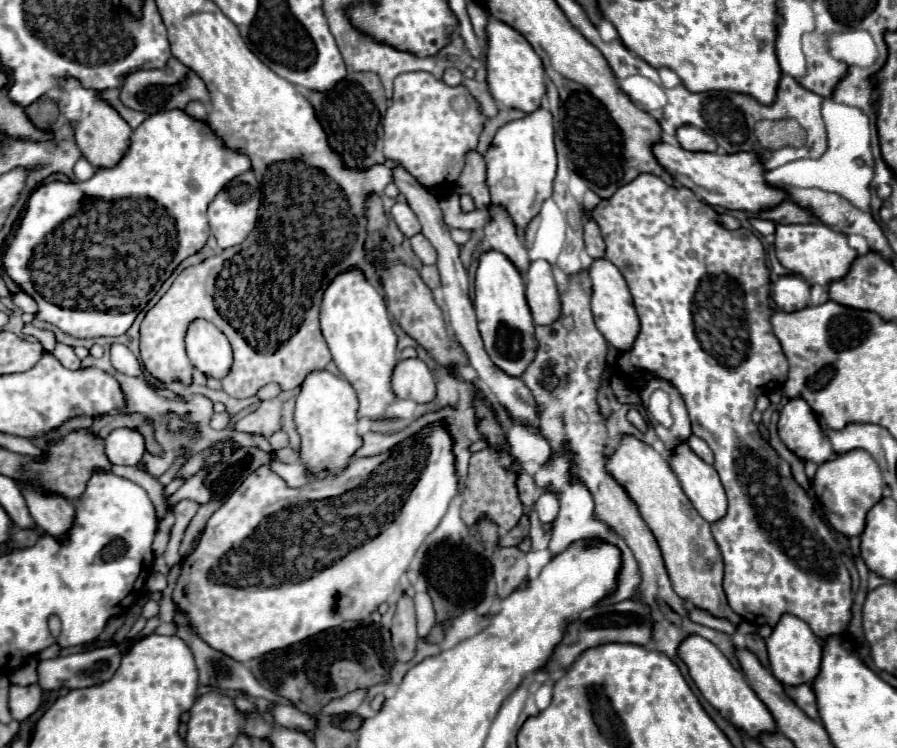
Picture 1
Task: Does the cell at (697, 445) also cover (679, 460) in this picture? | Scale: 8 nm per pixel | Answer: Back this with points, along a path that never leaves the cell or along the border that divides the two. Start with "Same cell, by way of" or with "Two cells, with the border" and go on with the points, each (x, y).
Two cells, with the border (687, 442), (690, 449), (702, 461), (713, 465)

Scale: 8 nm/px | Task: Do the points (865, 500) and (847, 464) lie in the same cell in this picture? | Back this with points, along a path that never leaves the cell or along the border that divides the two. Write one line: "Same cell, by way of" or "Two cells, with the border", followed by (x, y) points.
Same cell, by way of (851, 484)

